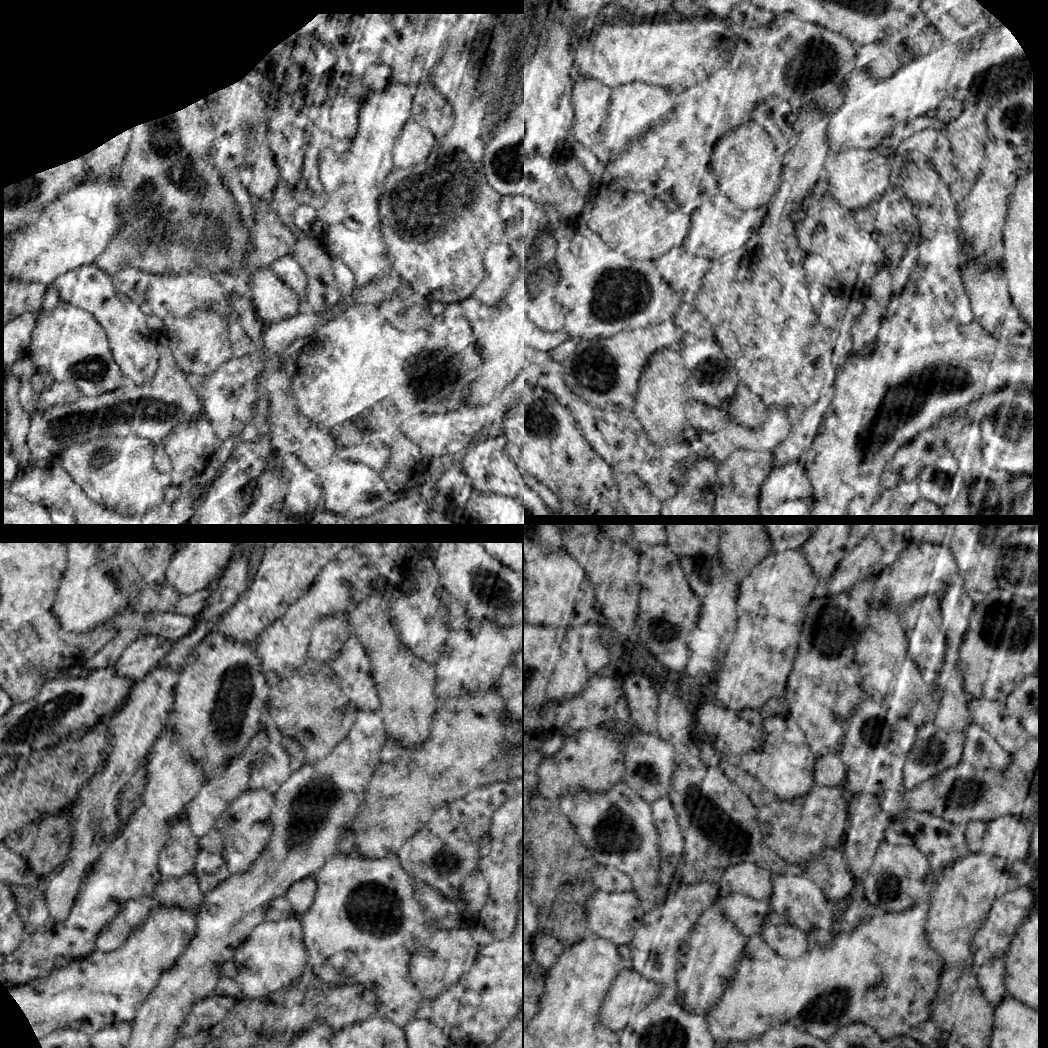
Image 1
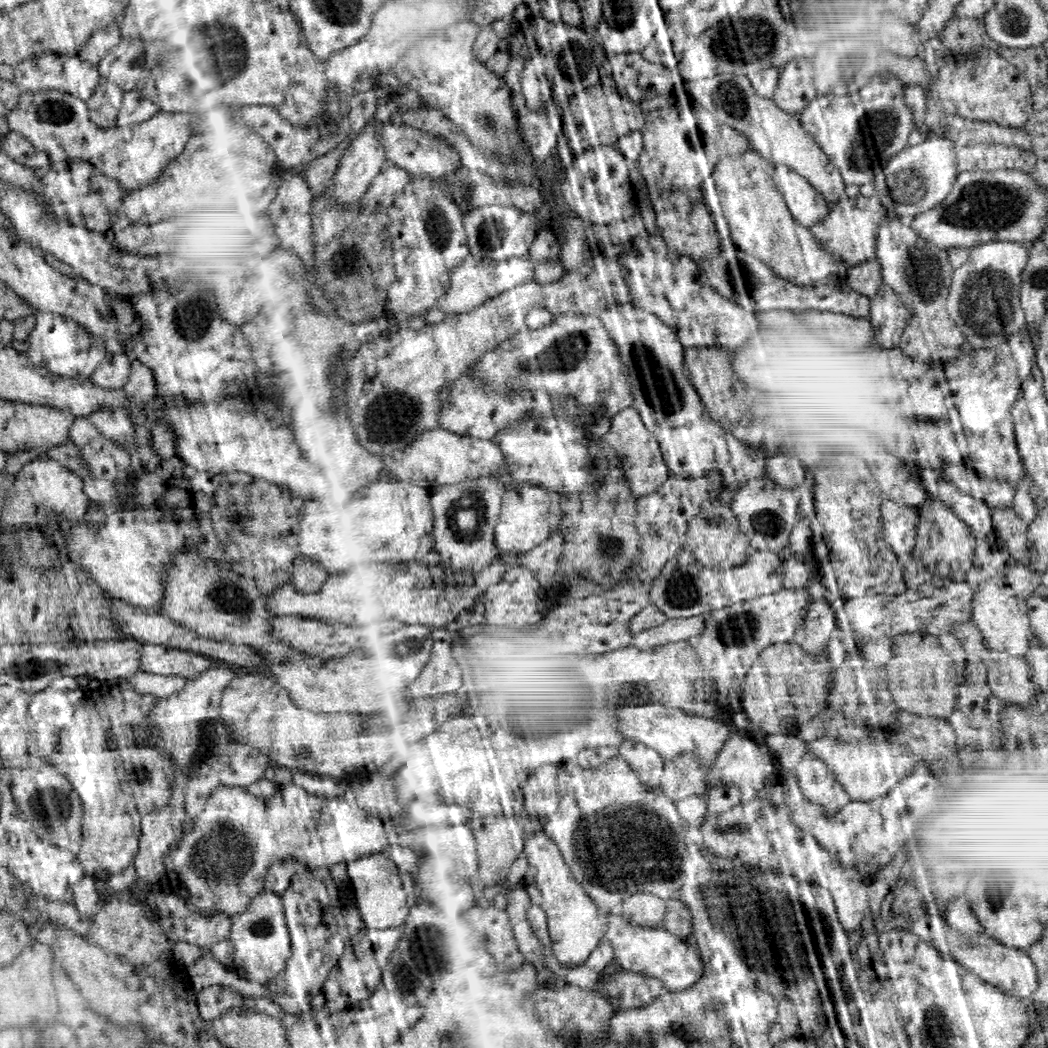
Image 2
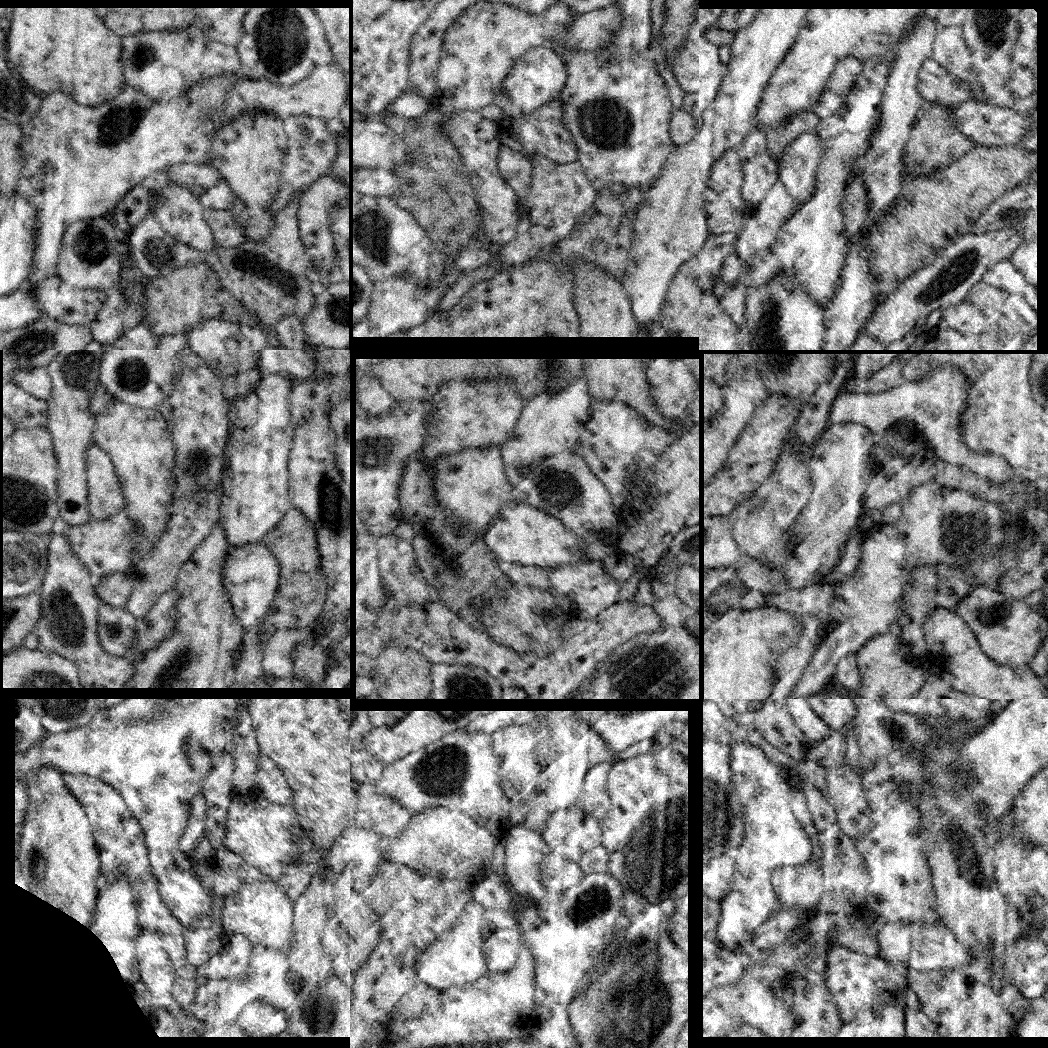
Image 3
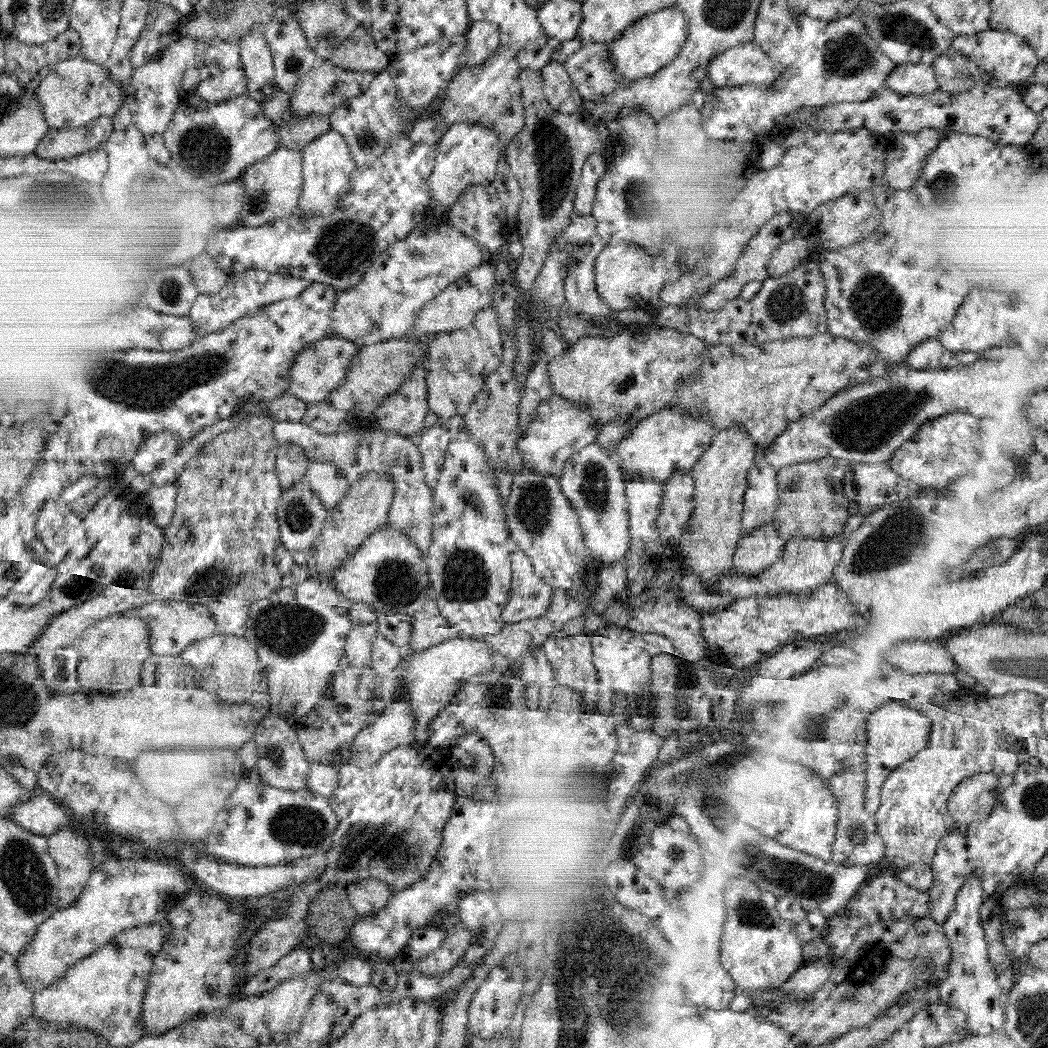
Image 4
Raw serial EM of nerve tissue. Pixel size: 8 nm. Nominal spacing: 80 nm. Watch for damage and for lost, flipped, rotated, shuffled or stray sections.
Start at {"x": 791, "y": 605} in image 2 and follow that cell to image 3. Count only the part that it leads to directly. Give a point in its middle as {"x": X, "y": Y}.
{"x": 459, "y": 771}

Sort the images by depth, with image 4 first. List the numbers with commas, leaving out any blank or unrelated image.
4, 1, 3, 2

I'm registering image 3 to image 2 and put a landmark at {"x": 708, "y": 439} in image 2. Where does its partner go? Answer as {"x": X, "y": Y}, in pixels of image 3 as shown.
{"x": 340, "y": 592}

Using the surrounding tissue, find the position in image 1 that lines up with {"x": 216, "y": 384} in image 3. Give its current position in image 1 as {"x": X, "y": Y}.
{"x": 794, "y": 708}

